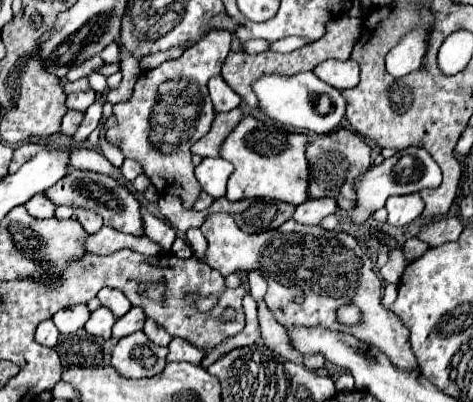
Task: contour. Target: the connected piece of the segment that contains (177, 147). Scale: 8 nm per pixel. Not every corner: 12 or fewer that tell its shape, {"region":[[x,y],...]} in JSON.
{"region":[[232,33],[140,73],[106,131],[158,193],[200,193],[190,147]]}

